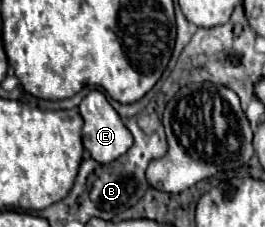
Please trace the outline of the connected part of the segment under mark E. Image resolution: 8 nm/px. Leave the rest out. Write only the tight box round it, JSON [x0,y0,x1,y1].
[79,90,133,164]

